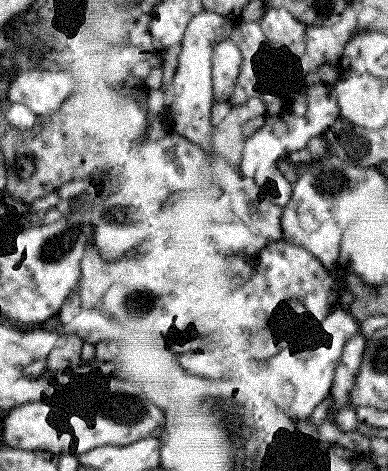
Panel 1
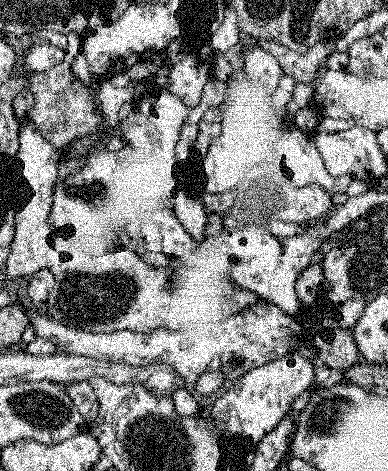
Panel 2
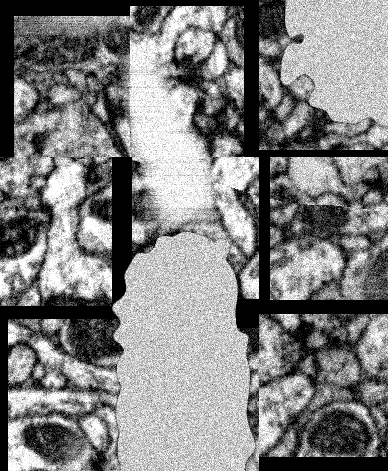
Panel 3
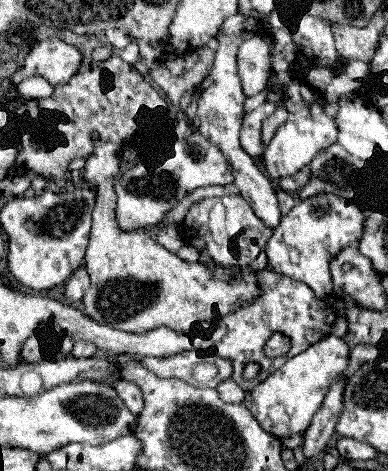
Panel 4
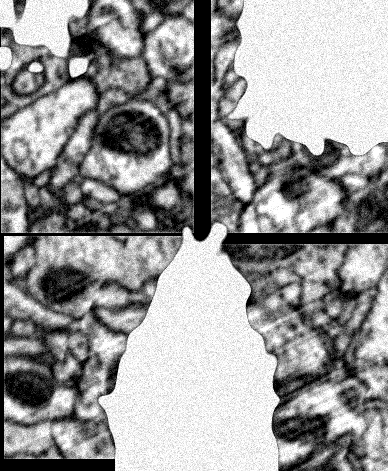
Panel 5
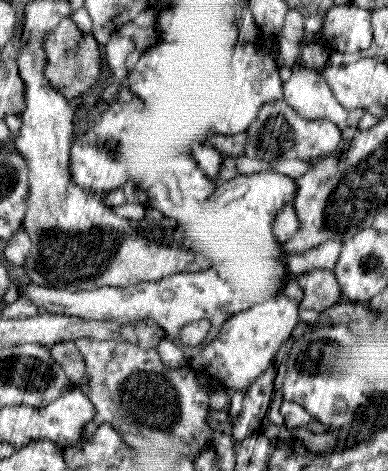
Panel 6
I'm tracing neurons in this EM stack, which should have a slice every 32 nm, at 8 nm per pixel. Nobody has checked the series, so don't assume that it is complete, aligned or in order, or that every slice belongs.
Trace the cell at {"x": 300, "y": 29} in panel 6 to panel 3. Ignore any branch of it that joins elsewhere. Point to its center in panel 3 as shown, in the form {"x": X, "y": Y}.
{"x": 289, "y": 102}

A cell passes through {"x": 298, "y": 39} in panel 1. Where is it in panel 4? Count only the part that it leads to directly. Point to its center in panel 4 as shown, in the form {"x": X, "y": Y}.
{"x": 314, "y": 39}

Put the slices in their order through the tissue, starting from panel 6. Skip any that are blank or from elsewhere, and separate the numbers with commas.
6, 2, 3, 4, 5, 1

